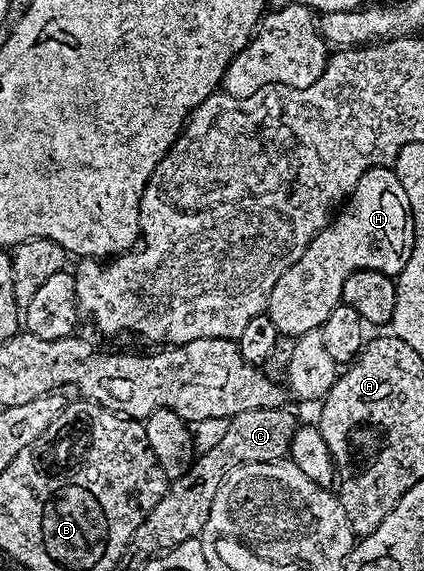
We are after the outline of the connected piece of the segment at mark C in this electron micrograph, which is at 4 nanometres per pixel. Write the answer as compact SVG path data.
M288 408L256 409L243 411L238 417L228 422L229 431L218 441L217 446L202 459L197 465L197 473L190 477L181 477L172 482L171 488L165 498L149 513L145 521L143 532L139 537L139 545L153 551L168 551L188 541L198 540L205 529L205 524L210 524L214 516L213 504L221 493L221 484L225 476L232 469L240 470L242 467L283 461L289 457L293 436L299 428L299 420L293 413L288 413Z

